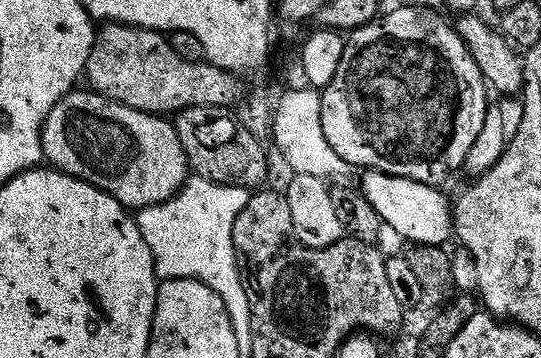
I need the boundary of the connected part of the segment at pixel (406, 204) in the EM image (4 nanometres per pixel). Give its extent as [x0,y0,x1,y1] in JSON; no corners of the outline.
[359,170,455,245]

